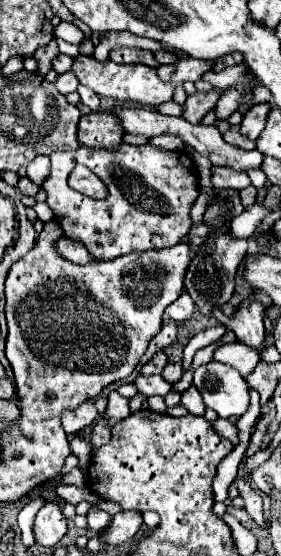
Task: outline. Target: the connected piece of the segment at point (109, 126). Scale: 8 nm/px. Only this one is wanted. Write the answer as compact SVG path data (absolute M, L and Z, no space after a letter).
M90 112L78 122L78 142L84 146L116 150L120 146L124 130L110 112Z

